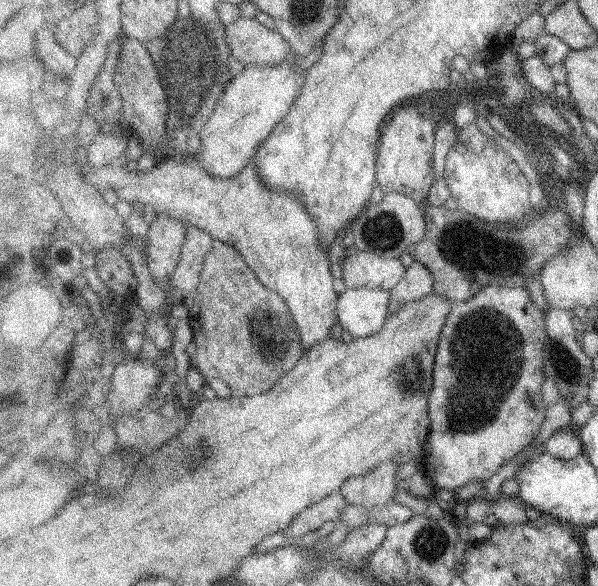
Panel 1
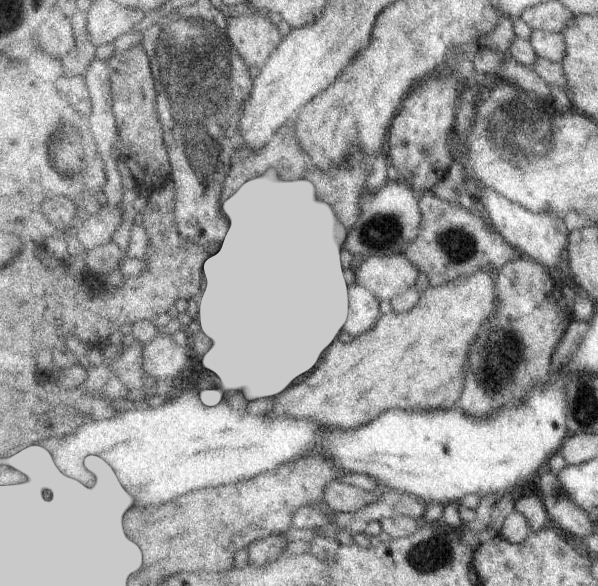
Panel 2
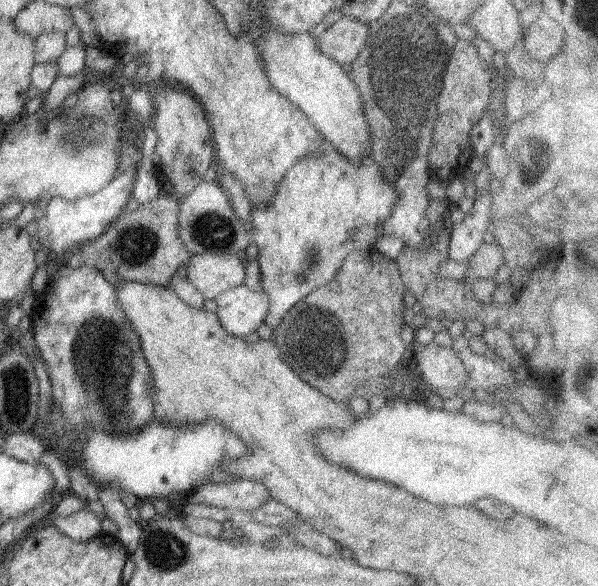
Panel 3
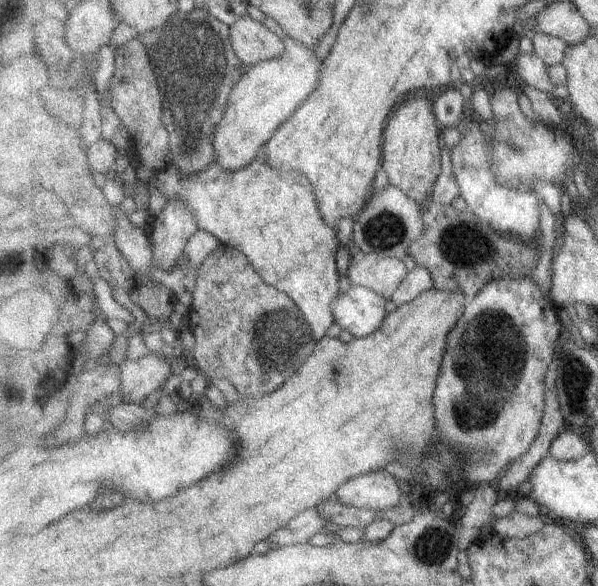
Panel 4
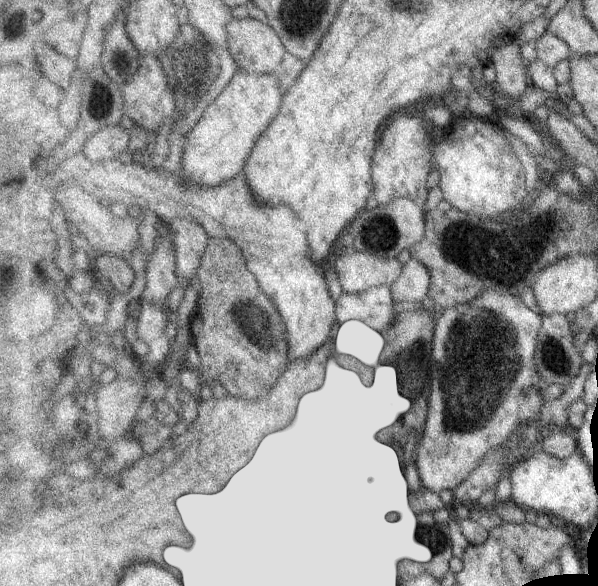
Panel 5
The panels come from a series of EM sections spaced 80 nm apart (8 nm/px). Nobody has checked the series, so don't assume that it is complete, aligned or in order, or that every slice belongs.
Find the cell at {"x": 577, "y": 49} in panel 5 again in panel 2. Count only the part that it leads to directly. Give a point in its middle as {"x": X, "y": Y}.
{"x": 552, "y": 16}

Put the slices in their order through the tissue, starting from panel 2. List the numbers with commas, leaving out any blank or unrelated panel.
2, 3, 4, 1, 5

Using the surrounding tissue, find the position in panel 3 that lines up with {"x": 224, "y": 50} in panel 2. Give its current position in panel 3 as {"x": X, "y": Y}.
{"x": 373, "y": 50}

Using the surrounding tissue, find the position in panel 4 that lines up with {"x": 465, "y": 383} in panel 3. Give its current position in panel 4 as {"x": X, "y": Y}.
{"x": 132, "y": 383}

